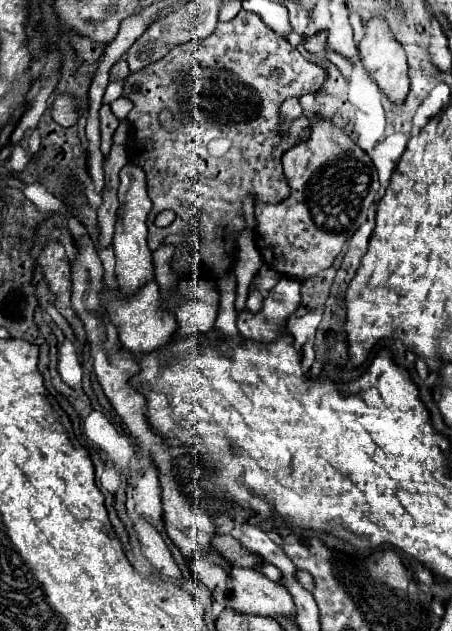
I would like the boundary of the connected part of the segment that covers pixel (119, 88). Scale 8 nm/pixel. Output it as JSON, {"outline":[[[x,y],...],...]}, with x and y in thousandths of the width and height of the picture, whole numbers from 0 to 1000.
{"outline":[[[241,130],[237,143],[232,143],[232,155],[228,155],[228,165],[246,165],[250,158],[259,158],[272,146],[272,130]]]}

